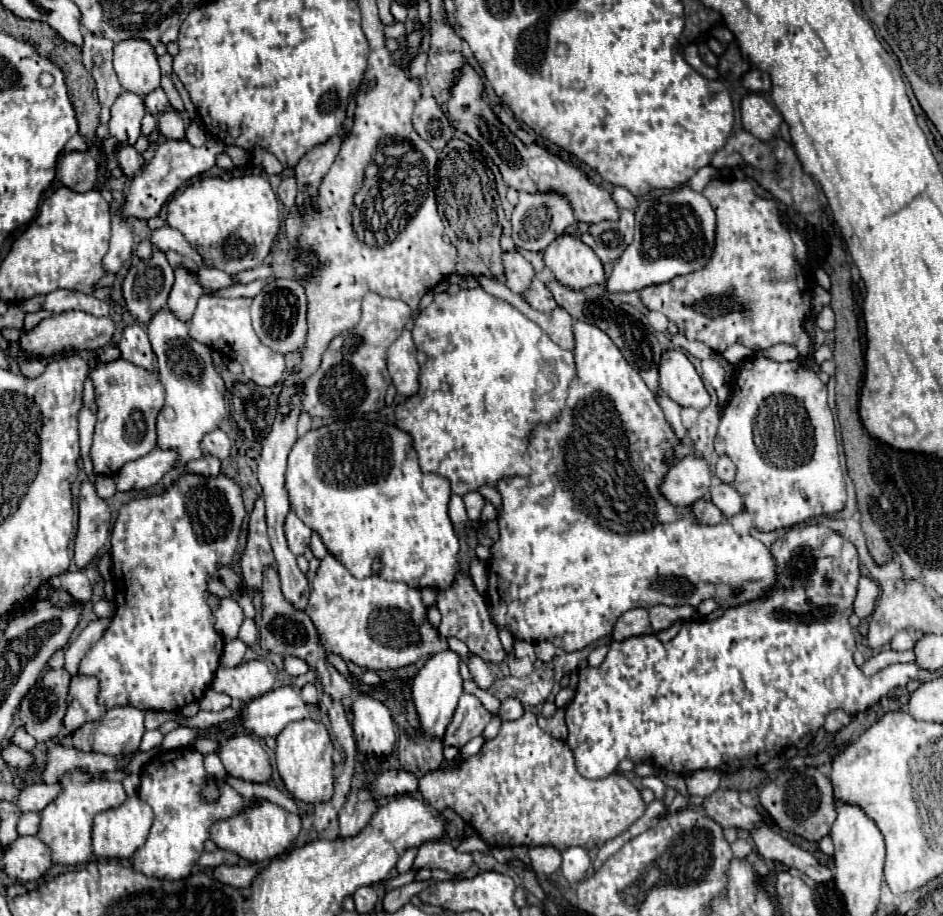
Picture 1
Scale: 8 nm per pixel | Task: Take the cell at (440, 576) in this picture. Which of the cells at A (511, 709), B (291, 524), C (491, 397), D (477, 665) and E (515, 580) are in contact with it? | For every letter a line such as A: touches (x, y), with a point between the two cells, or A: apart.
A: apart
B: touches (302, 520)
C: touches (418, 461)
D: apart
E: apart

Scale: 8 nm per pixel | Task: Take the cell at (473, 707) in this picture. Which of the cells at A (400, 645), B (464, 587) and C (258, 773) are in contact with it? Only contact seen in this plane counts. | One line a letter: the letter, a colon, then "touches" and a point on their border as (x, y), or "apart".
A: apart
B: apart
C: apart

